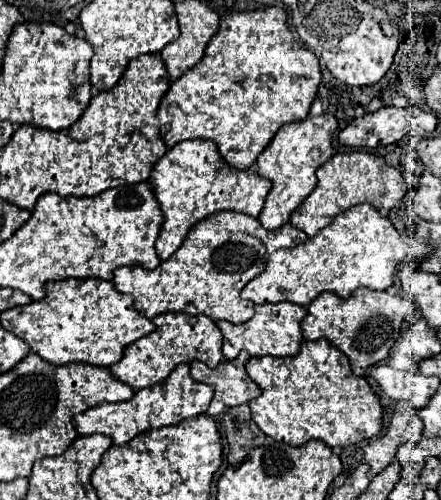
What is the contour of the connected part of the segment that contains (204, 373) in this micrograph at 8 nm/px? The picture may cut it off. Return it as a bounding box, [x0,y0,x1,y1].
[191,353,259,407]

